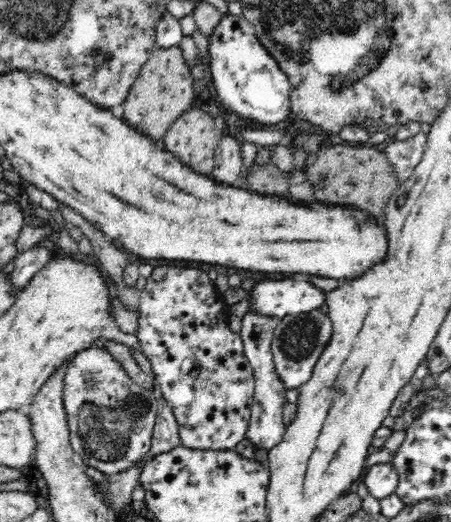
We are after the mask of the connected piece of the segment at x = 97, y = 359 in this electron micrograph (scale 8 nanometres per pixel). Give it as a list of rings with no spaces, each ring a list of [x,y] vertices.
[[[96,346],[75,354],[65,369],[62,392],[70,444],[81,464],[113,475],[145,459],[151,449],[157,399],[128,376],[114,355]]]

